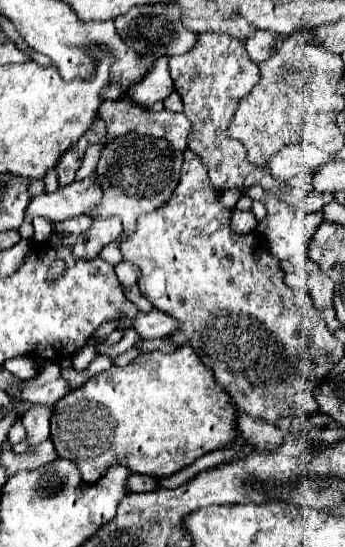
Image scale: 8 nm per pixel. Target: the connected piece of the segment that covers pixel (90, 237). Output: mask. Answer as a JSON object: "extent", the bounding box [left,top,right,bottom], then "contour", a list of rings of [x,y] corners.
{"extent":[73,216,123,260],"contour":[[[113,216],[113,218],[97,218],[93,222],[91,230],[75,240],[73,254],[77,258],[85,258],[85,260],[97,258],[99,252],[109,242],[117,240],[121,234],[123,234],[123,226],[121,226],[121,220],[117,216]]]}

